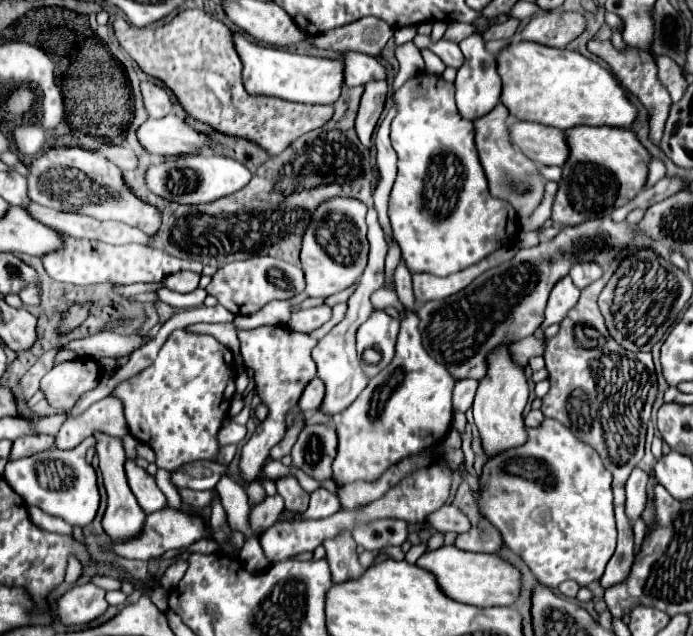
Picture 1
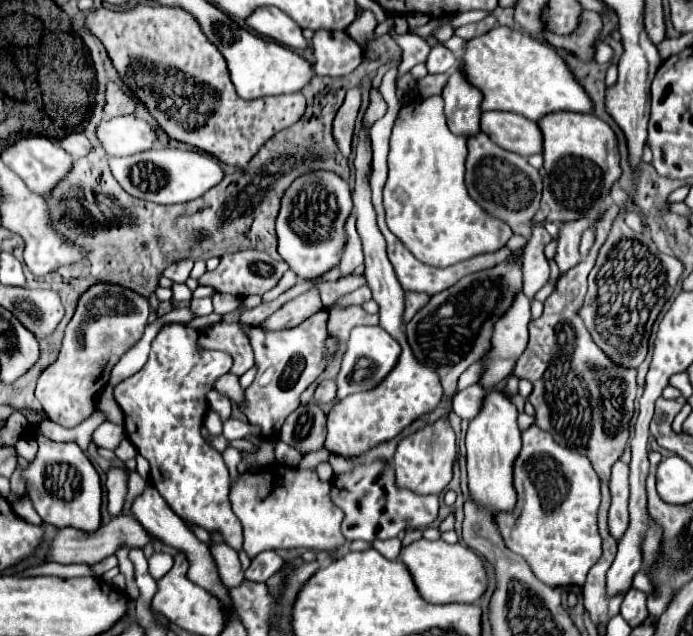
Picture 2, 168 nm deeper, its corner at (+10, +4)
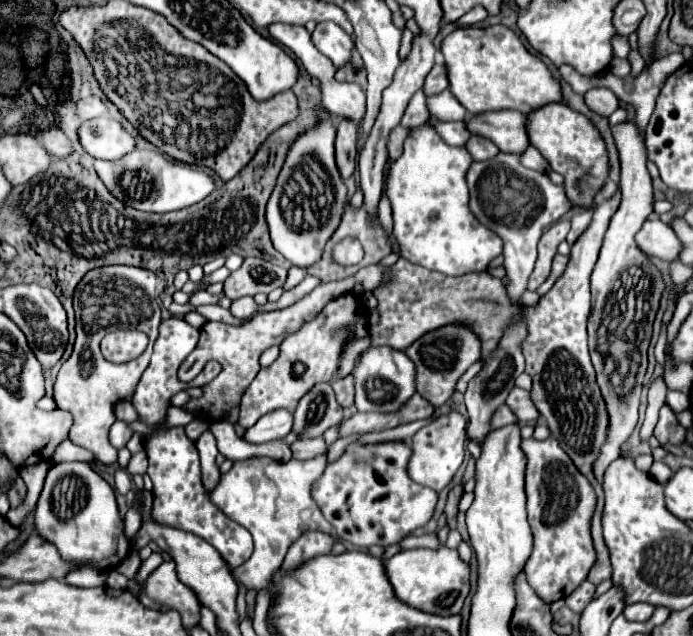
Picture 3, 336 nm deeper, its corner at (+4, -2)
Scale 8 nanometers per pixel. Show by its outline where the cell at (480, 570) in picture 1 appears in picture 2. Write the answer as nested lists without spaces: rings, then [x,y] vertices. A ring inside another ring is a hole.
[[[416,540],[400,550],[400,562],[408,566],[408,572],[416,584],[418,594],[430,604],[450,604],[450,602],[478,602],[486,590],[486,570],[482,560],[474,550],[458,544],[448,544],[444,540]]]

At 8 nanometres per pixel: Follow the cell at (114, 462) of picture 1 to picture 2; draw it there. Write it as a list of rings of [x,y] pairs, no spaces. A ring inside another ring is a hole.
[[[110,468],[106,478],[106,488],[108,488],[108,510],[112,516],[120,516],[120,510],[124,506],[126,486],[128,486],[128,472],[120,468]]]

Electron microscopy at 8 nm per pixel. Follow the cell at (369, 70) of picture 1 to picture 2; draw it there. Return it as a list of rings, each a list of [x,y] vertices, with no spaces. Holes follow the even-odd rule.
[[[316,30],[312,36],[312,48],[314,48],[314,72],[316,76],[344,76],[350,74],[362,60],[362,48],[356,40],[352,40],[346,32],[338,30]]]

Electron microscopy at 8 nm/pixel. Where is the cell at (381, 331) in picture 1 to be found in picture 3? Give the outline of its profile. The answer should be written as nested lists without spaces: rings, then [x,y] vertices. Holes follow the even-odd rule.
[[[372,346],[366,352],[362,352],[352,376],[354,376],[354,390],[356,398],[354,404],[360,412],[394,412],[398,410],[416,390],[414,384],[414,364],[412,360],[402,352],[394,350],[390,346]]]

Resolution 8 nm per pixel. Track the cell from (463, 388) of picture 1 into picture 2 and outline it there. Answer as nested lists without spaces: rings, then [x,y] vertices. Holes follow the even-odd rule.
[[[476,384],[468,386],[466,390],[462,390],[454,396],[454,412],[462,420],[470,422],[482,410],[482,404],[484,404],[486,396],[488,396],[488,390],[484,390],[482,386],[476,386]]]

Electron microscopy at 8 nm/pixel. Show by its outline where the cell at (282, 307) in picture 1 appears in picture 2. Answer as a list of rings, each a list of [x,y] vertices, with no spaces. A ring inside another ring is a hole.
[[[288,270],[288,272],[280,278],[280,282],[278,282],[270,292],[266,292],[266,294],[264,294],[264,300],[274,300],[274,298],[278,298],[284,290],[292,288],[292,286],[296,284],[296,280],[298,280],[298,276],[296,276],[292,270]]]

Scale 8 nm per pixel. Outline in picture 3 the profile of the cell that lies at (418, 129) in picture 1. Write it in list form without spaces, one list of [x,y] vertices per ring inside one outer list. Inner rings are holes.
[[[426,122],[412,128],[402,156],[392,162],[388,180],[394,236],[400,244],[402,258],[446,276],[462,276],[486,270],[502,254],[502,240],[482,226],[468,208],[466,172],[472,162],[468,150],[446,144],[434,132],[434,124]]]

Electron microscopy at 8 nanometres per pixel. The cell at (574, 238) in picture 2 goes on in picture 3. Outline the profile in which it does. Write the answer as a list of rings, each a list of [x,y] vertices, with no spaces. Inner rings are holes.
[[[576,212],[574,216],[572,216],[572,228],[570,228],[570,232],[568,232],[568,236],[566,236],[566,242],[572,246],[574,244],[574,240],[578,240],[578,236],[582,236],[582,232],[588,228],[588,224],[590,224],[590,212]]]

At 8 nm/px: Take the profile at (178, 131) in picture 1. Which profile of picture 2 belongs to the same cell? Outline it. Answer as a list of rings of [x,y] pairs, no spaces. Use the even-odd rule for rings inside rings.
[[[116,116],[104,118],[96,126],[96,138],[108,156],[130,156],[152,148],[156,132],[144,120],[134,116]]]

